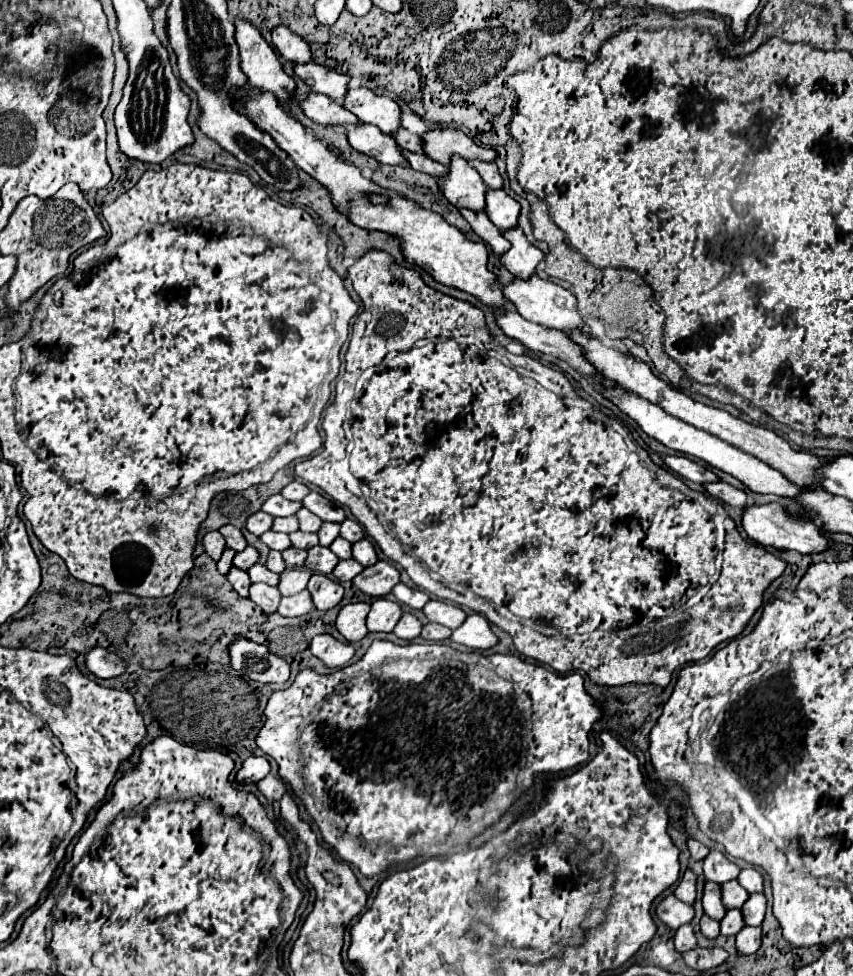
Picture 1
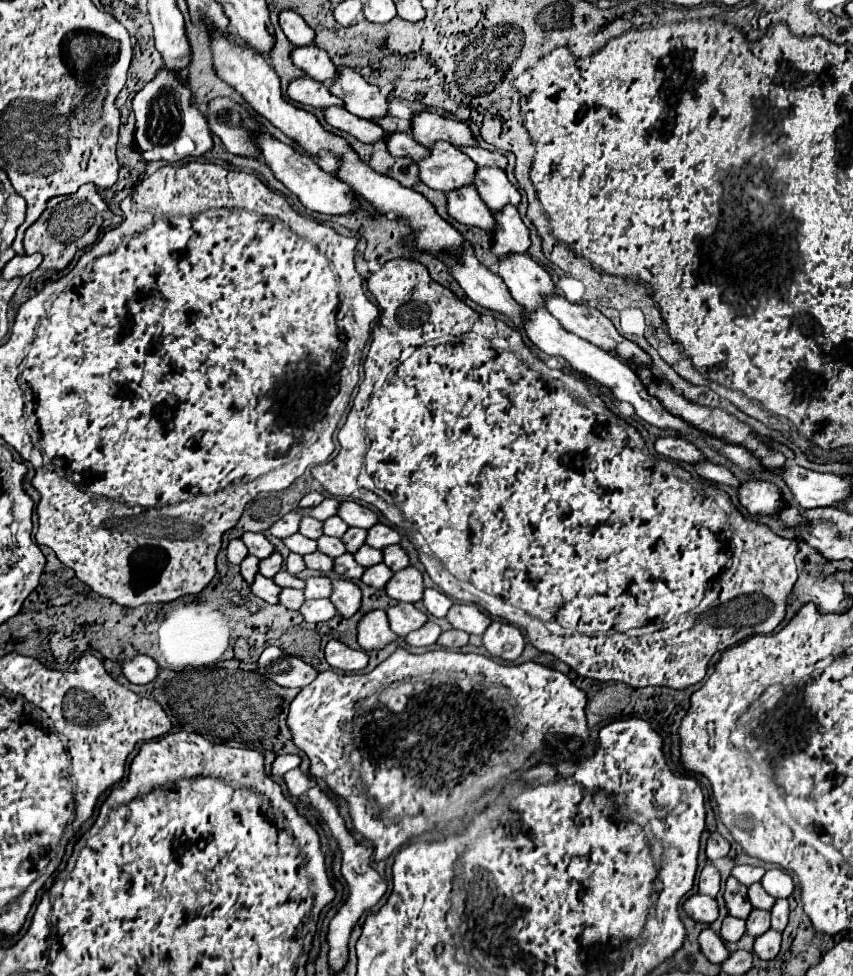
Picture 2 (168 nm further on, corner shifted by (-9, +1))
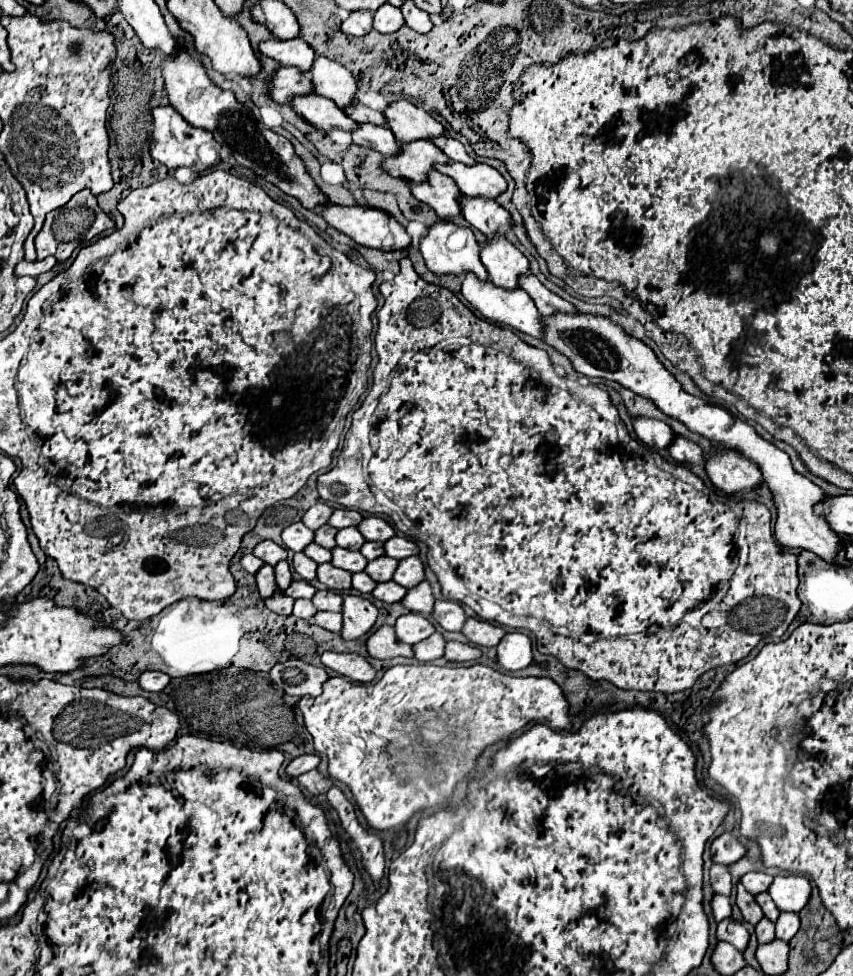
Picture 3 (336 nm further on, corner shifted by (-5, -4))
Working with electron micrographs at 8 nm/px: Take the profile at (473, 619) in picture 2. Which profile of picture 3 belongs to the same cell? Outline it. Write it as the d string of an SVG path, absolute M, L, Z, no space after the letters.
M467 619L465 627L463 627L463 635L475 643L475 645L483 645L483 647L497 647L499 641L503 639L505 631L499 625L487 623L487 621L479 621L479 619Z

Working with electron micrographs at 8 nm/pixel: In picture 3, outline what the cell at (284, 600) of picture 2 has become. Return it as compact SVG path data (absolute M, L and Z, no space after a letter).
M297 599L293 607L293 615L301 619L311 619L317 613L317 607L309 599Z

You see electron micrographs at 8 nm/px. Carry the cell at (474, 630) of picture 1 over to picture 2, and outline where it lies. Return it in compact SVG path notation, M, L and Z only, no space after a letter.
M493 620L489 624L489 628L481 636L481 642L491 656L503 658L503 660L515 660L525 646L525 640L519 628L499 620Z

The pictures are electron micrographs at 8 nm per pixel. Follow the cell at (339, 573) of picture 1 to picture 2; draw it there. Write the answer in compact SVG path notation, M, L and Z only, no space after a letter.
M379 562L379 564L375 564L375 566L371 566L371 568L367 568L367 570L363 572L361 582L369 584L369 586L373 586L373 588L383 588L383 584L387 584L389 576L393 576L393 572L391 572L383 562Z

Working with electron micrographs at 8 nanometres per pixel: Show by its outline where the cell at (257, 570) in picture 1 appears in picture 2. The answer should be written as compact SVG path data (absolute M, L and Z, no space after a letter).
M281 570L279 574L275 574L275 578L273 578L281 588L287 588L287 586L291 586L291 588L303 588L305 586L305 582L303 580L299 580L297 576L293 576L293 574L289 574L287 570Z

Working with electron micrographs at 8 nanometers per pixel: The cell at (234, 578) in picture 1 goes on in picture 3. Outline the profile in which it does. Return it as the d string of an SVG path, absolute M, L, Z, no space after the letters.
M275 593L273 597L269 597L269 599L265 599L265 605L271 609L271 611L275 611L275 613L279 613L279 615L291 615L291 611L293 611L293 597L287 597L287 595L283 595L283 593Z

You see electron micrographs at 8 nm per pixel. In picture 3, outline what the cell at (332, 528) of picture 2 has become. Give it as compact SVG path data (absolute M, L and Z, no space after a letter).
M347 527L337 533L337 545L343 549L359 551L363 547L363 543L365 543L365 537L359 533L357 527Z

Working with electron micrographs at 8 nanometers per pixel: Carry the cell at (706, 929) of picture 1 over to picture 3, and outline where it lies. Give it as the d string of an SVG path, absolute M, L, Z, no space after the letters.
M725 919L717 925L717 937L719 941L727 941L731 945L735 945L737 949L745 951L749 945L749 931L741 921L735 919Z

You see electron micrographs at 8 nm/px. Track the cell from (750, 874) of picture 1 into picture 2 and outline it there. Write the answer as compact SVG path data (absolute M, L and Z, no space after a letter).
M779 868L767 870L765 876L761 878L761 886L773 898L787 898L793 892L793 880L791 880L791 876L787 872L779 870Z

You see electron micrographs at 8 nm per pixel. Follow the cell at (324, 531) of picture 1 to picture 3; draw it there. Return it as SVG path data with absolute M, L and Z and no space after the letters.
M371 541L371 543L365 543L361 547L361 553L367 557L367 561L373 561L373 559L379 559L385 555L385 547L383 547L383 543Z

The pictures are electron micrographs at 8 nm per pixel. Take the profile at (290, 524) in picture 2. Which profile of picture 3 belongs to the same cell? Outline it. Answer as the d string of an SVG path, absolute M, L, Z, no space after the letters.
M291 523L283 533L283 543L291 551L303 551L307 545L311 545L315 539L315 533L307 529L303 523Z

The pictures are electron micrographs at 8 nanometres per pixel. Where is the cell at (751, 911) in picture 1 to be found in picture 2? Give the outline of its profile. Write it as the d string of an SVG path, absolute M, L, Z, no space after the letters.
M775 900L775 904L769 910L771 914L771 928L773 930L783 930L787 924L787 916L789 916L789 904L787 900Z

